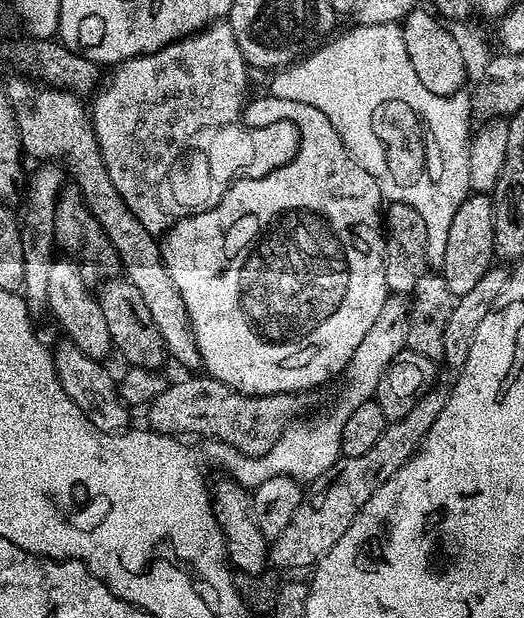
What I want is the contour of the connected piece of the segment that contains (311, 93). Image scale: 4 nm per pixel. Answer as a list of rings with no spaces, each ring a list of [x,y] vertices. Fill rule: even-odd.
[[[393,23],[367,27],[354,25],[351,31],[337,35],[305,57],[275,70],[272,94],[320,109],[320,113],[332,121],[342,144],[346,146],[346,152],[368,173],[372,173],[383,196],[390,203],[412,205],[412,209],[424,217],[424,229],[428,229],[426,258],[441,261],[444,245],[448,245],[452,217],[456,217],[456,209],[460,209],[466,196],[471,194],[468,181],[472,142],[470,95],[437,95],[432,93],[432,89],[424,89],[424,81],[420,81],[420,77],[416,77],[416,69],[412,69],[401,26]]]

